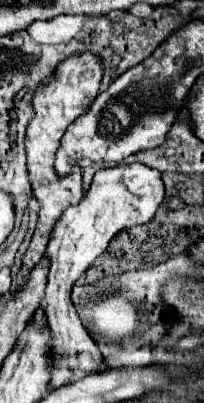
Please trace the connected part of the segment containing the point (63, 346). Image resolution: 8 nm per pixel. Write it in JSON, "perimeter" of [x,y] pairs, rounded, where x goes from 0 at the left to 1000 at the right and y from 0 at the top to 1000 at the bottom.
{"perimeter":[[[618,407],[569,417],[500,417],[471,427],[441,471],[392,496],[382,511],[343,511],[304,541],[275,551],[275,571],[235,600],[245,675],[225,710],[225,759],[216,779],[255,819],[255,844],[275,849],[275,898],[284,908],[343,908],[363,918],[353,948],[471,928],[500,903],[500,878],[471,849],[441,839],[402,809],[373,764],[343,744],[343,720],[363,700],[451,660],[451,650],[500,635],[529,615],[529,600],[598,571],[627,571],[667,556],[716,556],[775,521],[804,496],[794,432],[706,407]]]}

